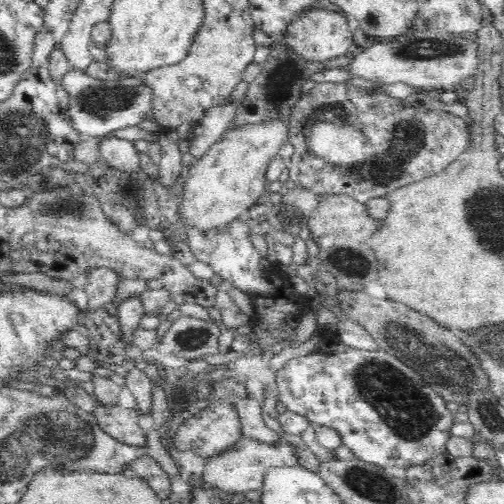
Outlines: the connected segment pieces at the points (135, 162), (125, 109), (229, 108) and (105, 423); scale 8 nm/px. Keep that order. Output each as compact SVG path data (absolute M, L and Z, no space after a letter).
M104 138L100 144L102 159L107 164L130 176L142 176L140 167L140 152L132 142L123 141L119 138Z
M69 69L60 83L68 93L70 126L85 138L138 126L147 118L147 112L151 109L151 91L143 86L139 75L120 77L114 81L98 80L84 69Z
M229 99L228 104L204 112L200 123L194 124L189 138L189 152L195 159L200 160L222 138L223 132L228 129L228 123L235 117L236 108Z
M98 405L93 410L98 426L112 435L117 441L142 446L145 444L145 433L137 409L122 408L119 405Z

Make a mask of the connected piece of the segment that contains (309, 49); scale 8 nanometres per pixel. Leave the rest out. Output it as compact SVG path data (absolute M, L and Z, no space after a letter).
M310 8L289 24L281 40L298 52L301 58L320 62L320 60L338 58L340 54L350 50L352 38L354 38L354 32L350 30L348 15L338 12L338 10L328 10L328 8Z

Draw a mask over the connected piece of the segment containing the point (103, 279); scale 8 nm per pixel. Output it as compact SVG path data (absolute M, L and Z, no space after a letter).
M97 269L90 272L85 284L86 296L88 297L88 309L98 310L118 296L119 279L110 269Z

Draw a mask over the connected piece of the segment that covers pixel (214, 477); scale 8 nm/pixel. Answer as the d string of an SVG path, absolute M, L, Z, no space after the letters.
M244 436L224 452L207 458L202 472L203 484L230 495L244 494L250 490L261 490L266 469L282 465L298 465L293 448L294 445L282 440L276 442L274 446L266 446L266 444L260 444L257 440Z

